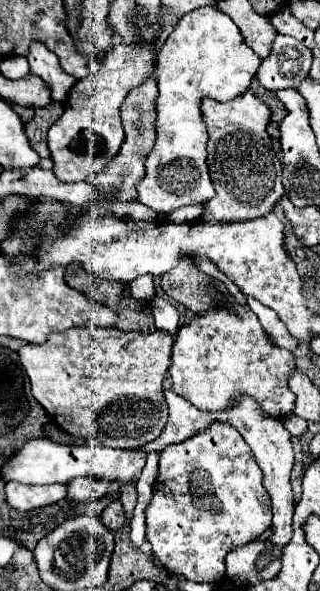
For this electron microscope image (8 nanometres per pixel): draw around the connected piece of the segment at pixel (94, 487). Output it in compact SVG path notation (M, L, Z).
M73 479L67 485L67 499L69 501L93 501L105 497L109 491L109 483L101 483L99 479Z

